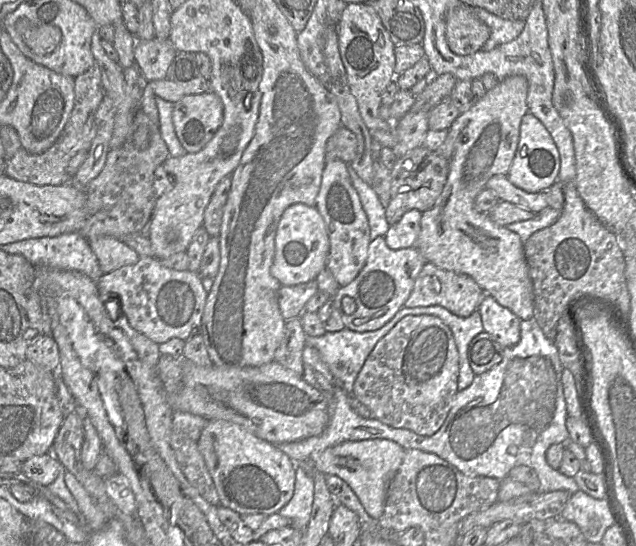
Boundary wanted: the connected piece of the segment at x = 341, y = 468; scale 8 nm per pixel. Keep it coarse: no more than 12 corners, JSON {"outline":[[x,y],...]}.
{"outline":[[388,439],[345,441],[311,462],[343,479],[368,515],[384,512],[405,450]]}

